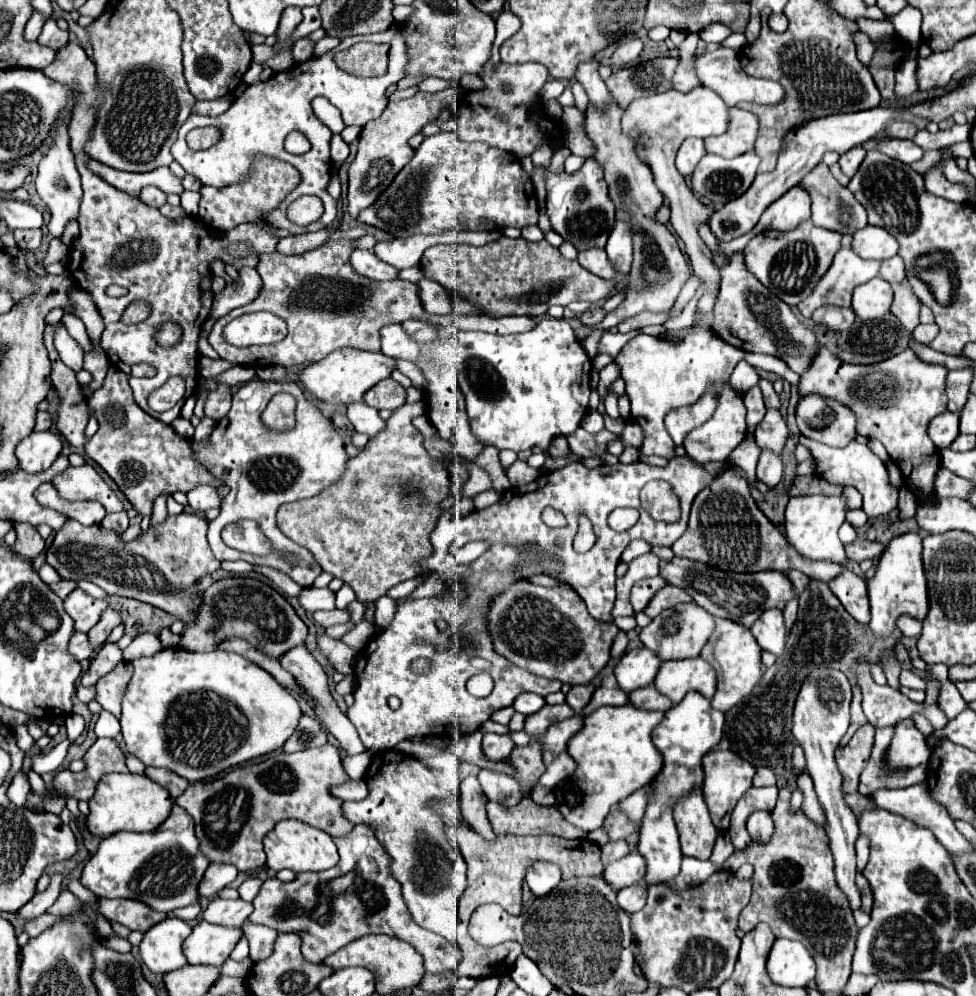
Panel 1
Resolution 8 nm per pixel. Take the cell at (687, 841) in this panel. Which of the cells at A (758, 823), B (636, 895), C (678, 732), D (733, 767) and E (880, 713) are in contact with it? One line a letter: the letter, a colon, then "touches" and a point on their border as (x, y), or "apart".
A: apart
B: apart
C: touches (675, 822)
D: touches (708, 811)
E: apart

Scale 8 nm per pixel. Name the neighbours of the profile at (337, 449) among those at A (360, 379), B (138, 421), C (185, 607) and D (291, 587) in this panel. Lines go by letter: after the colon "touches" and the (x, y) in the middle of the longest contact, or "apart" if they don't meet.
A: touches (302, 387)
B: touches (200, 463)
C: touches (209, 544)
D: touches (281, 571)

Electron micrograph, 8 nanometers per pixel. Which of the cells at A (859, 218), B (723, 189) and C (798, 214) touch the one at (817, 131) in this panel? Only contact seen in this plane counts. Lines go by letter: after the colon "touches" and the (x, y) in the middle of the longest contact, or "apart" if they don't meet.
A: touches (808, 172)
B: touches (740, 195)
C: touches (760, 217)

